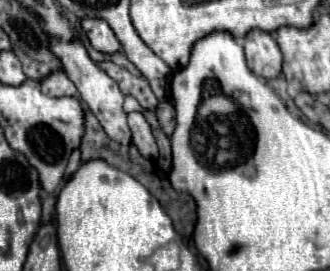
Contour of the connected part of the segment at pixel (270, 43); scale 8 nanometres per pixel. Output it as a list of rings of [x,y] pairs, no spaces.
[[[263,30],[247,32],[243,46],[247,56],[247,66],[257,76],[271,80],[281,74],[281,50],[269,32]]]

